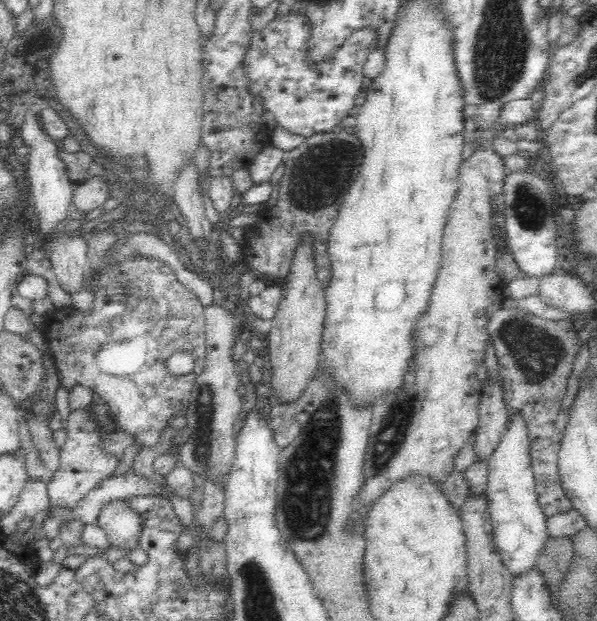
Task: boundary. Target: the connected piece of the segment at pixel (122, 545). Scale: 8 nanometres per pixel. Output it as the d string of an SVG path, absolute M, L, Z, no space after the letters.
M113 499L103 503L95 523L105 531L108 546L122 549L126 557L139 548L144 520L128 501Z

